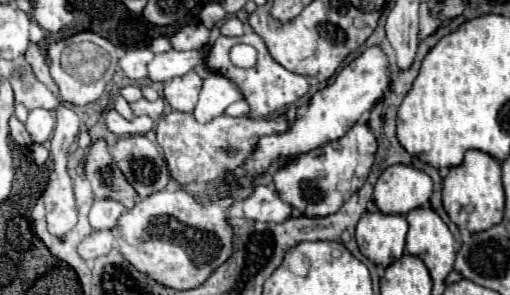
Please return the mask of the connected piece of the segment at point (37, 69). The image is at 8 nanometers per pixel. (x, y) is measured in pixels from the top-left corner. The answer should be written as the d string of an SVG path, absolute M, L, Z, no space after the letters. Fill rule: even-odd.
M30 45L30 47L28 47L28 51L26 51L26 59L28 59L28 63L30 63L30 67L32 67L36 79L40 79L48 89L54 91L54 95L58 95L58 93L56 93L56 85L54 85L54 81L50 79L46 59L44 59L44 55L42 55L42 51L40 51L38 45Z

